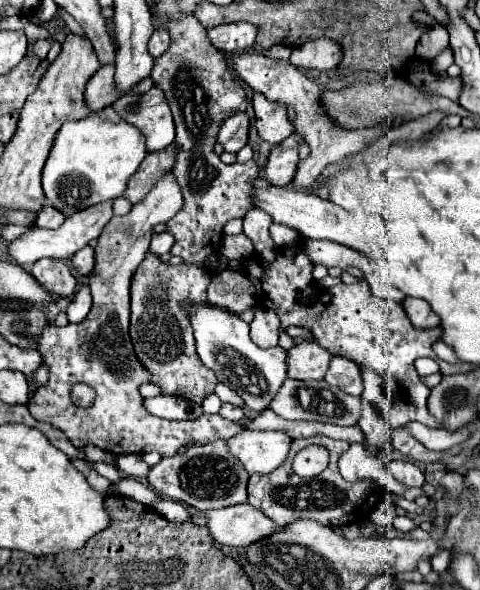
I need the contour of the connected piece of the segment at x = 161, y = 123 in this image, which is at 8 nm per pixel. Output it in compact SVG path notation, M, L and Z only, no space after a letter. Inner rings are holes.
M150 89L140 97L120 97L112 109L130 125L138 127L146 137L148 151L160 151L174 141L174 121L164 101L160 89ZM126 105L134 105L134 111L128 111Z

